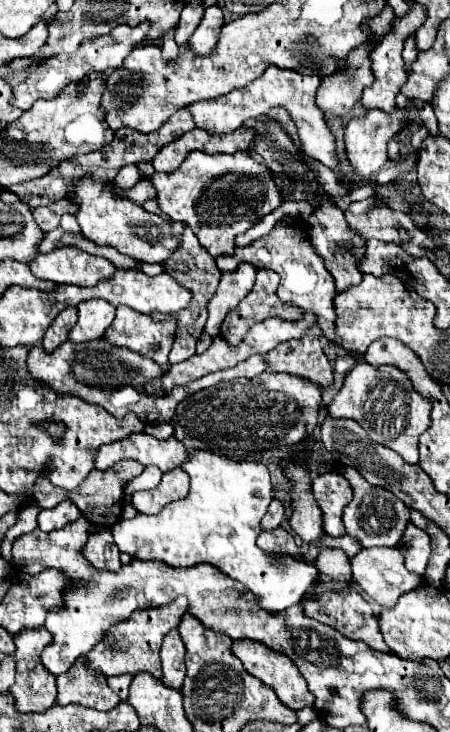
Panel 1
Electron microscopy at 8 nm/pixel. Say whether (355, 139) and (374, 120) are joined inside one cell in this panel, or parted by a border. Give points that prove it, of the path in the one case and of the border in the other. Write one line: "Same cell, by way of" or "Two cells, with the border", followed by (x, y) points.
Same cell, by way of (369, 134)

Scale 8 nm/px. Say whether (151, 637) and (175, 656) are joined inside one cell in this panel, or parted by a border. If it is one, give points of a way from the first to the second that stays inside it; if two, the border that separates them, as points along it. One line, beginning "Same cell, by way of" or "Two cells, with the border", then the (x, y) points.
Two cells, with the border (161, 680), (162, 663), (160, 660), (160, 648), (162, 647), (165, 635), (177, 628)

